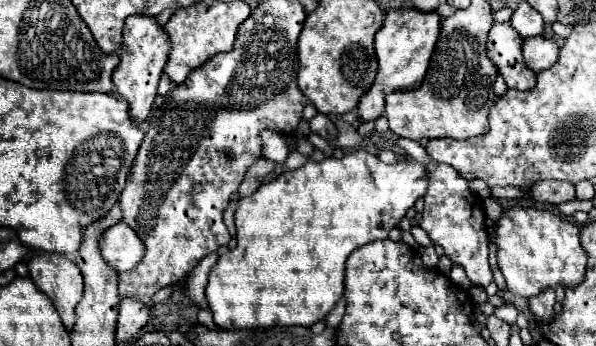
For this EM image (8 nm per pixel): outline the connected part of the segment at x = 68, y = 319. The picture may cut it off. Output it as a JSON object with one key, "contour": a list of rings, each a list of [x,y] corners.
{"contour":[[[38,254],[28,262],[30,278],[56,306],[66,330],[74,328],[74,306],[82,298],[84,280],[78,266],[62,254]]]}

